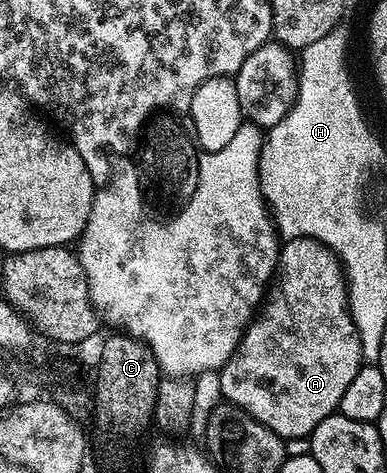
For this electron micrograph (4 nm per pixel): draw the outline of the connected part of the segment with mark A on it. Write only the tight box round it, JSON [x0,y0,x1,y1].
[219,238,362,440]

